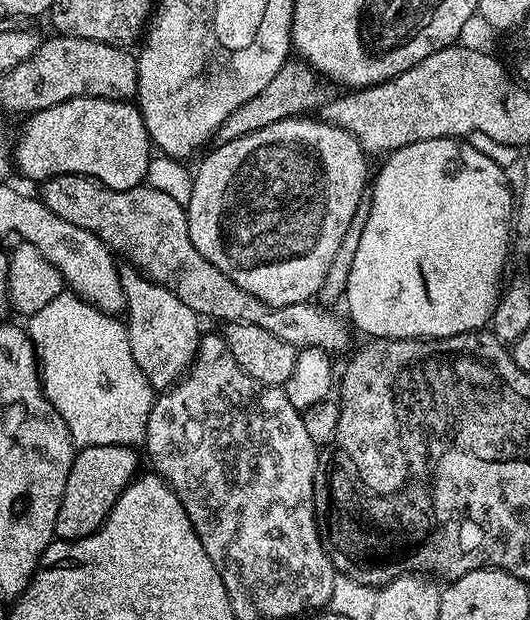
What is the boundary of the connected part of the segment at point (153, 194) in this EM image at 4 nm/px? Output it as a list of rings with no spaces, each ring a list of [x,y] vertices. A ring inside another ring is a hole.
[[[57,175],[45,180],[41,187],[40,198],[52,213],[56,213],[56,217],[64,217],[64,221],[88,229],[88,233],[105,243],[111,251],[122,251],[141,274],[176,293],[176,297],[180,297],[180,301],[198,316],[222,319],[225,324],[258,325],[280,337],[280,341],[288,341],[288,345],[299,349],[315,347],[337,353],[349,345],[351,328],[344,319],[342,324],[341,317],[333,315],[333,310],[314,301],[269,307],[260,301],[260,297],[252,297],[240,289],[236,281],[220,273],[220,269],[216,269],[216,265],[192,245],[185,206],[168,197],[168,193],[160,193],[160,189],[145,185],[132,189],[108,189],[86,175]]]

